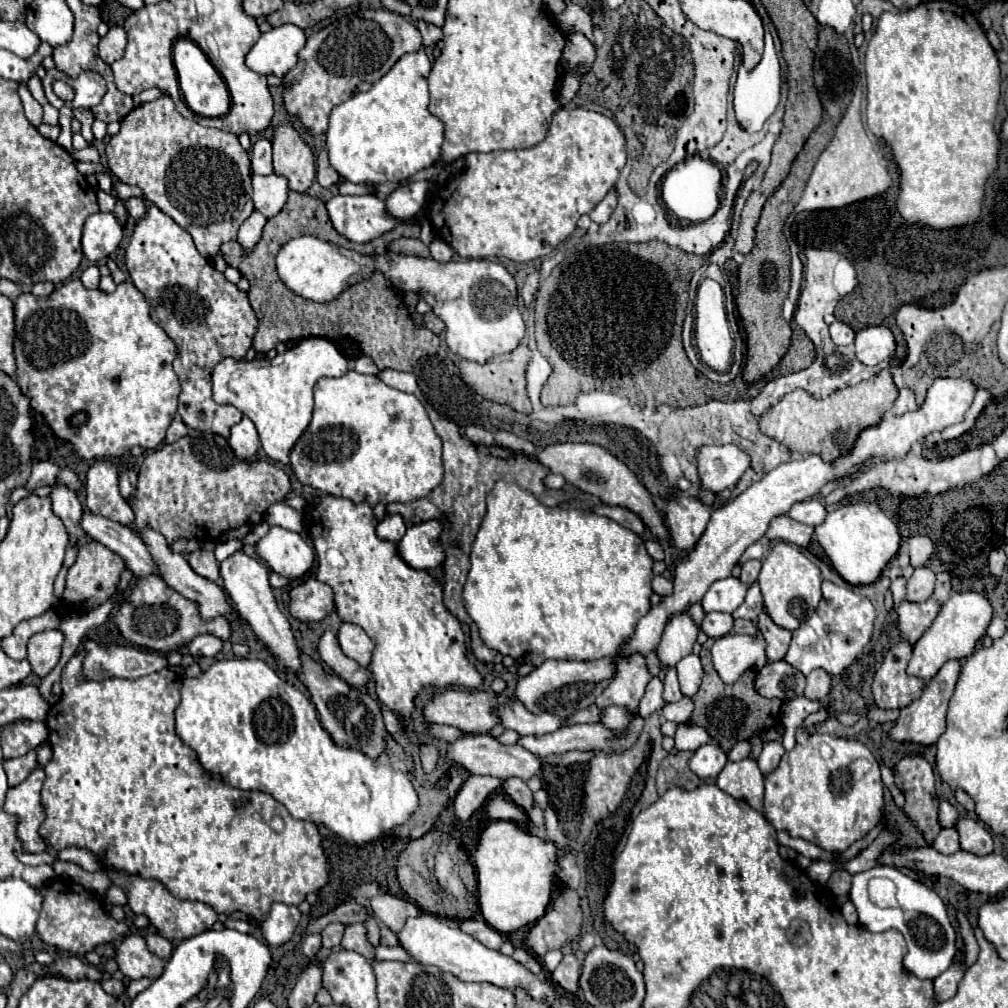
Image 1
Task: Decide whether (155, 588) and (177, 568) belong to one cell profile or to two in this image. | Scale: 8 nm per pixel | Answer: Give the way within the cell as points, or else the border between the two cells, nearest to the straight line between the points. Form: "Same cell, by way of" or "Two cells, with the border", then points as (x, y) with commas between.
Two cells, with the border (161, 577), (170, 588), (173, 588), (176, 592), (182, 594), (184, 598), (196, 604), (202, 620), (213, 620), (218, 616), (228, 619)

